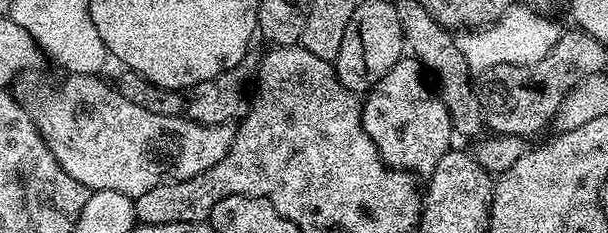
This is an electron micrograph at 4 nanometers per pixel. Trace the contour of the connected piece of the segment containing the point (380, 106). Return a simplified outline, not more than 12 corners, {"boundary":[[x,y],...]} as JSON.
{"boundary":[[402,56],[364,95],[385,165],[433,174],[453,117],[421,63]]}

